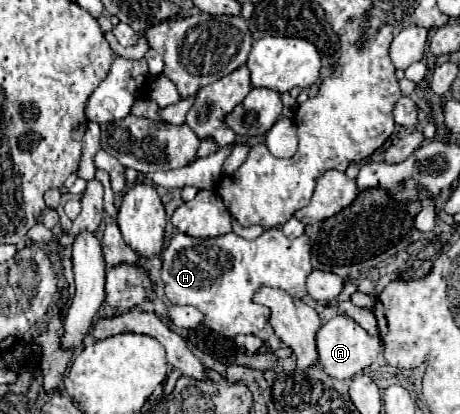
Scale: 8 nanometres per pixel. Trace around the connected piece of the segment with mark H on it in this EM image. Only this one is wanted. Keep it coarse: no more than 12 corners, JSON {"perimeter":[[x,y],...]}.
{"perimeter":[[281,228],[175,234],[165,296],[227,338],[257,334],[265,284],[307,296],[311,244]]}

